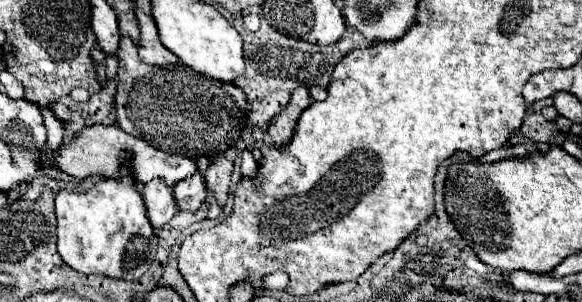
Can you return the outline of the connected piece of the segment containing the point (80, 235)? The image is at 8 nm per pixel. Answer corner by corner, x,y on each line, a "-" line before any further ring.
125,152
121,156
121,178
103,178
87,190
61,190
55,198
55,212
57,212
57,248
65,264
81,274
101,274
121,280
139,280
155,260
157,240
155,230
149,222
147,208
141,196
141,184
133,180
133,172
129,166
131,154

